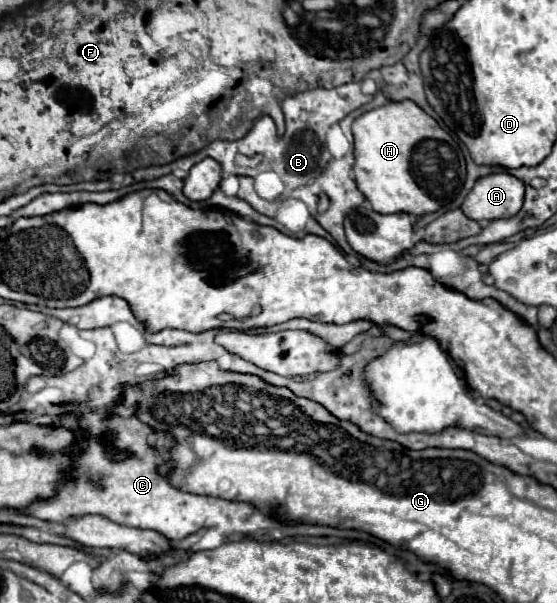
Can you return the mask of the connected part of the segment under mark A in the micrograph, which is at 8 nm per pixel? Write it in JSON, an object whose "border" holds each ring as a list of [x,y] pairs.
{"border":[[[489,174],[479,178],[465,198],[461,210],[471,220],[511,218],[523,206],[525,184],[511,174]]]}

